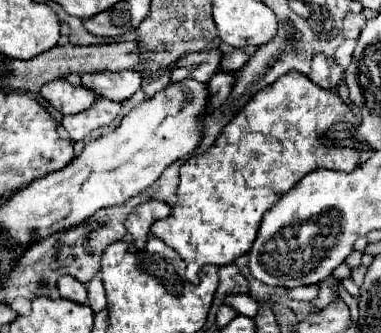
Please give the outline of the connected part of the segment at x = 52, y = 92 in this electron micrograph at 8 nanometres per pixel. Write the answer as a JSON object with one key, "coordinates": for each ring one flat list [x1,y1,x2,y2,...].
{"coordinates":[[55,80,53,84,45,84,39,94,61,114,79,114,91,108,99,98,97,94,93,94,93,90,85,88,83,84,73,86,67,80]]}

